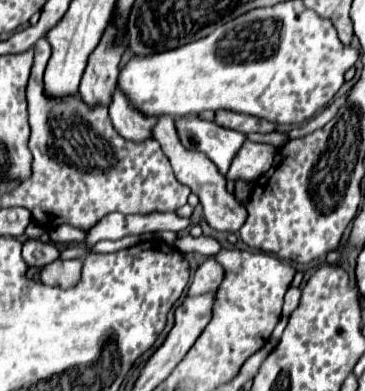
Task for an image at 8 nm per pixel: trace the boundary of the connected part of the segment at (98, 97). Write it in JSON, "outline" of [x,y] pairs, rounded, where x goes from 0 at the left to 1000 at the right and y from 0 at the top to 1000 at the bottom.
{"outline":[[[301,64],[241,151],[241,171],[219,212],[219,248],[247,274],[296,269],[296,258],[307,258],[307,228],[318,228],[323,202],[329,141],[351,120],[351,90],[340,90],[334,115],[312,115],[312,95],[318,79]]]}

